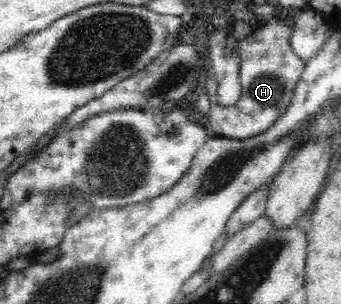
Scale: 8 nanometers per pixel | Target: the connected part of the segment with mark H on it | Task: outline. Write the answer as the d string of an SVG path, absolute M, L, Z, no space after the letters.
M278 17L267 21L239 42L241 99L234 105L222 107L216 98L216 79L207 78L206 94L211 104L208 117L210 130L216 136L244 140L266 132L288 108L293 90L305 70L305 63L296 56L289 43L291 25Z

